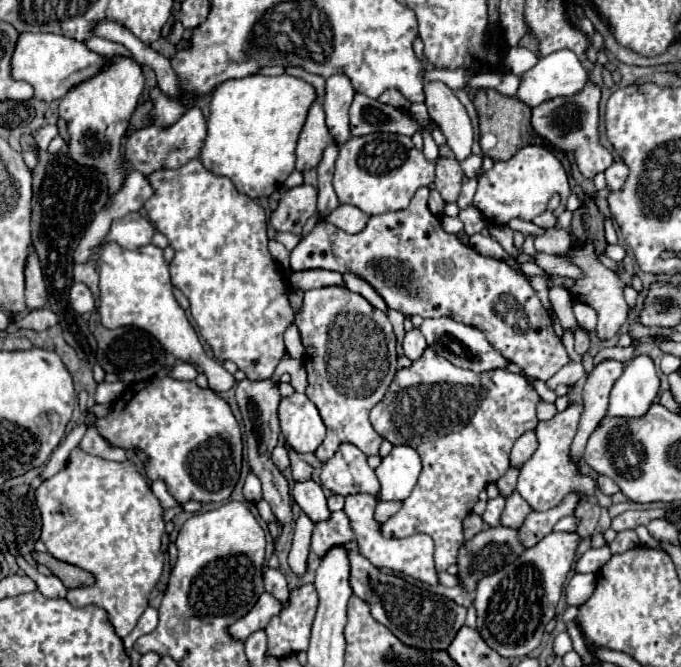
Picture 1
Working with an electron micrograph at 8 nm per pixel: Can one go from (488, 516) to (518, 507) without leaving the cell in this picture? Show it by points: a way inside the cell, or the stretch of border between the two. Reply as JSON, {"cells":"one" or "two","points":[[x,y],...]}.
{"cells":"two","points":[[500,524],[501,515],[505,510],[505,498]]}

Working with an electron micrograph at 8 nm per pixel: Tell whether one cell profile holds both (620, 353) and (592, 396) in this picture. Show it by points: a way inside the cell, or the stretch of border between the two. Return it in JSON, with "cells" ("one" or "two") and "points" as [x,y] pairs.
{"cells":"two","points":[[595,364],[600,363],[605,359],[616,359],[617,361],[622,361],[624,364]]}

